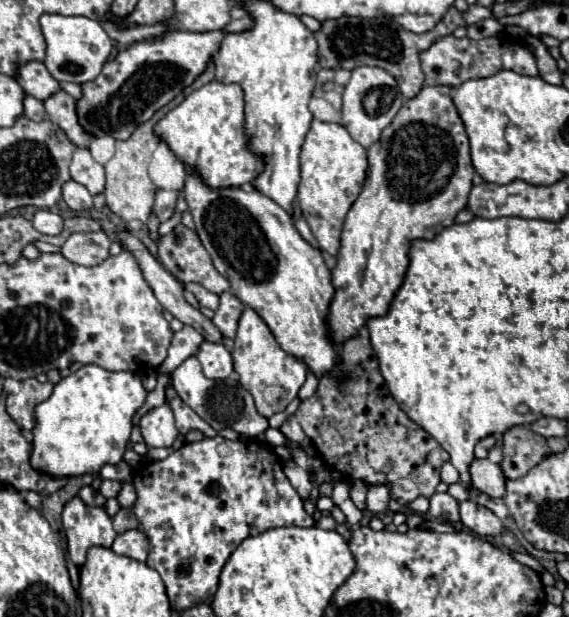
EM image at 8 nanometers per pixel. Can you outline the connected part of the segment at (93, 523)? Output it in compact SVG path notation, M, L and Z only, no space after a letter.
M79 496L67 502L63 510L62 524L67 534L67 550L77 566L85 564L89 546L111 546L117 532L113 530L113 518L105 508L87 506Z

